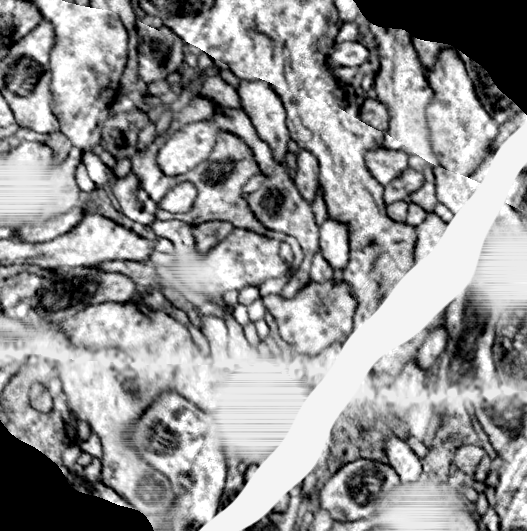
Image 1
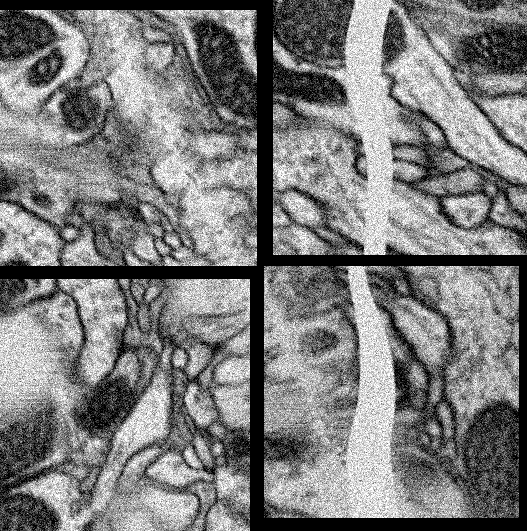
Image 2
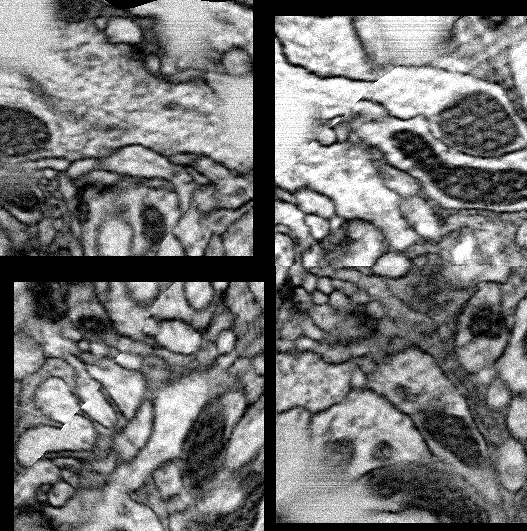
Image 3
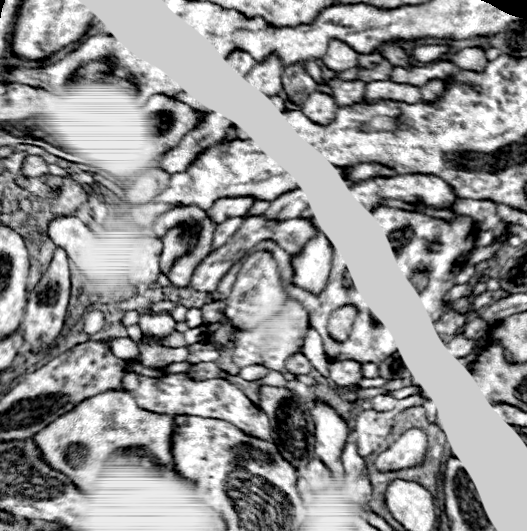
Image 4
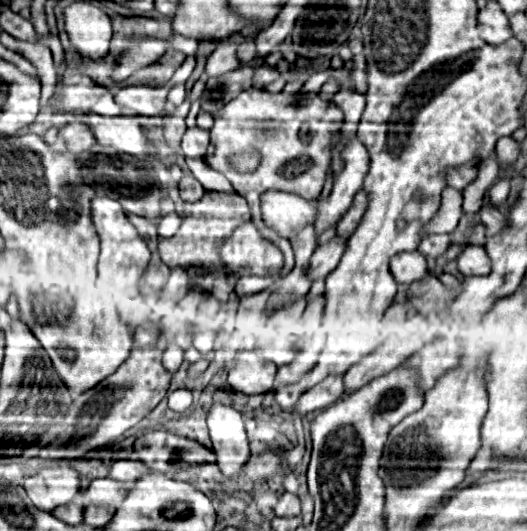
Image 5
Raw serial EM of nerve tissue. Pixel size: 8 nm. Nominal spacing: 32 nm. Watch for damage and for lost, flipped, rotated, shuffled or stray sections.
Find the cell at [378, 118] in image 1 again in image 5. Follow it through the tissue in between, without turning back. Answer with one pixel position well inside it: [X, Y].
[474, 261]

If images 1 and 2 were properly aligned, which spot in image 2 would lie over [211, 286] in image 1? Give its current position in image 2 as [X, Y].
[171, 303]

